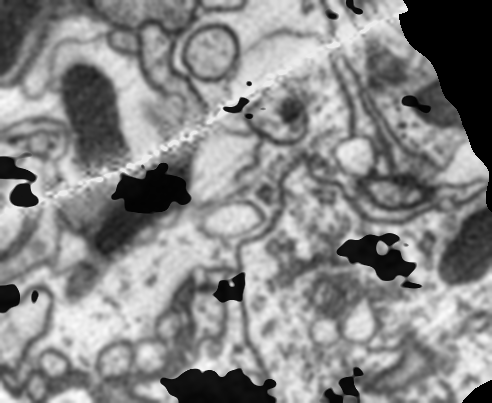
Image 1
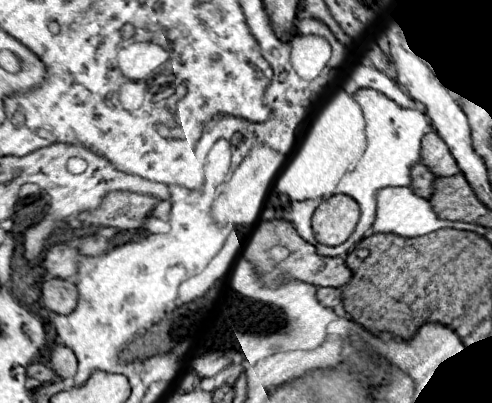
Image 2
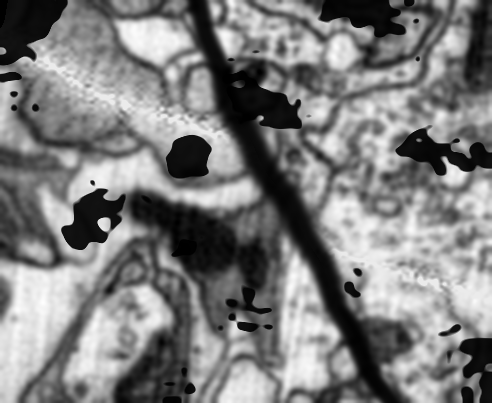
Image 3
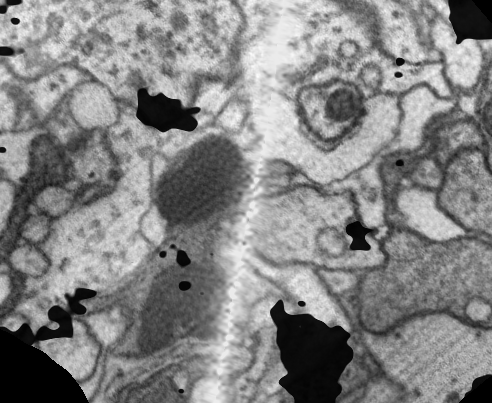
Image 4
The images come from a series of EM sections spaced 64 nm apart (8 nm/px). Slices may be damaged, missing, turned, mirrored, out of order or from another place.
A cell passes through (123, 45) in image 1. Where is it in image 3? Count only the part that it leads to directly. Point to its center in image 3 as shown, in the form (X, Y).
(117, 144)

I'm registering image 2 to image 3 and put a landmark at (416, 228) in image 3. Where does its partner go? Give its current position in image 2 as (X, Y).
(127, 122)

